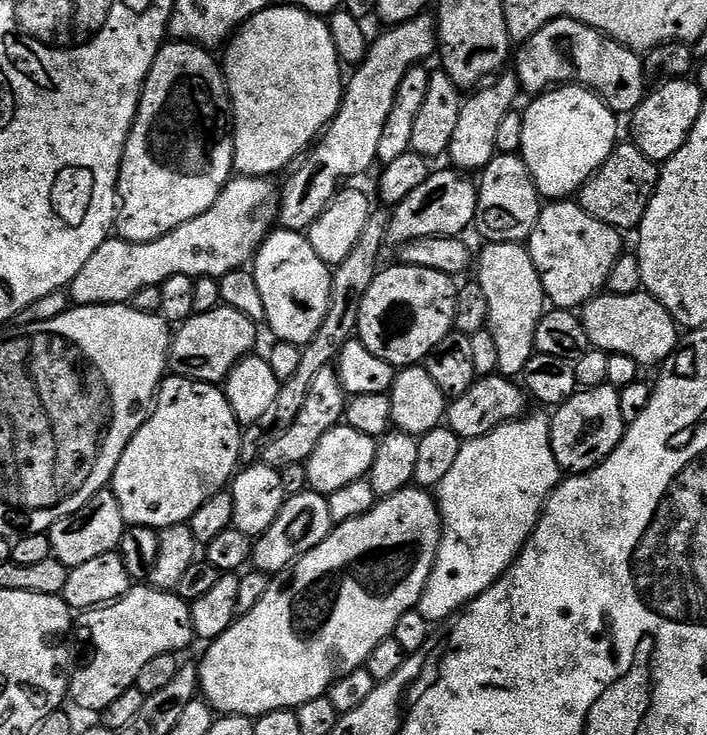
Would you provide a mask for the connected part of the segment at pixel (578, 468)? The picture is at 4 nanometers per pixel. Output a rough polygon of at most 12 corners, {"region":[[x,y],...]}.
{"region":[[620,389],[578,390],[551,413],[558,466],[586,474],[624,441]]}

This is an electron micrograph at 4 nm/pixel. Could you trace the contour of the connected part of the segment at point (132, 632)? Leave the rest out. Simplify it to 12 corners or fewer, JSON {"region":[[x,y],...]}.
{"region":[[133,586],[81,611],[68,695],[93,714],[194,640],[189,601]]}

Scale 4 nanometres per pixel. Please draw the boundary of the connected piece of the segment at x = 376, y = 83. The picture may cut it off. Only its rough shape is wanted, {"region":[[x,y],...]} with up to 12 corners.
{"region":[[421,14],[369,43],[340,111],[279,189],[307,230],[377,163],[402,78],[437,51]]}

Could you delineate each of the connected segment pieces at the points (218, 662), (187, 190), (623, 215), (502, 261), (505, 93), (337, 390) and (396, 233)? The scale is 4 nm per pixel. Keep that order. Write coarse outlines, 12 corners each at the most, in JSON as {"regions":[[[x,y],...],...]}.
{"regions":[[[383,497],[207,645],[217,713],[301,708],[419,605],[441,523]],[[199,44],[154,58],[114,225],[145,244],[233,179],[228,81]],[[631,142],[616,149],[578,203],[617,230],[639,229],[657,165]],[[523,243],[478,252],[499,375],[536,352],[544,287]],[[497,75],[460,105],[446,156],[479,173],[498,154],[498,126],[522,92]],[[335,367],[314,377],[298,418],[273,435],[263,463],[307,462],[343,421],[346,393]],[[433,171],[388,217],[387,243],[459,237],[476,219],[476,189]]]}

